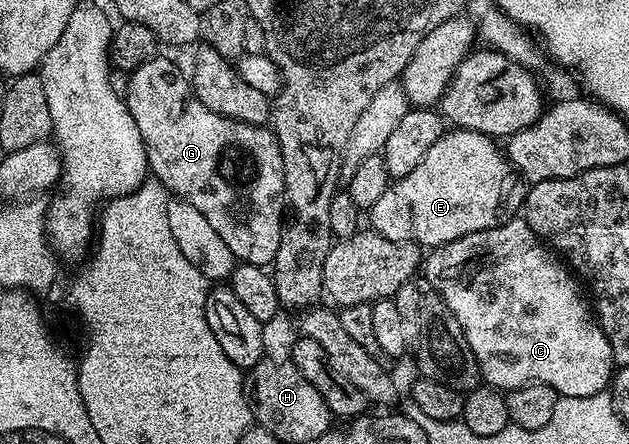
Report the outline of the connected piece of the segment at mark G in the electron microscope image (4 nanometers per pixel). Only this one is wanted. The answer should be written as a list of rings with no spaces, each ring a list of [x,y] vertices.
[[[158,58],[143,62],[135,71],[128,73],[129,85],[123,88],[123,99],[135,126],[139,126],[139,138],[143,138],[145,153],[149,159],[149,172],[176,199],[185,200],[231,246],[238,261],[260,266],[272,265],[279,250],[283,231],[283,201],[285,183],[283,182],[283,154],[279,150],[277,137],[268,127],[244,124],[226,116],[207,110],[203,102],[193,92],[188,75],[185,76],[169,60]]]

